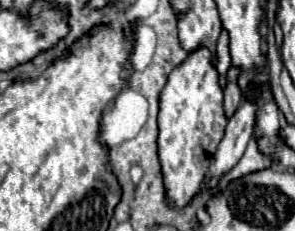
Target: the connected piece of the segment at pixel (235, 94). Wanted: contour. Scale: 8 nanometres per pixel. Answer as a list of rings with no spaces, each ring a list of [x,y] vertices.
[[[231,67],[227,73],[227,87],[225,87],[225,117],[231,117],[231,113],[235,113],[235,109],[239,109],[239,101],[241,101],[241,91],[237,87],[237,75],[239,69]]]

